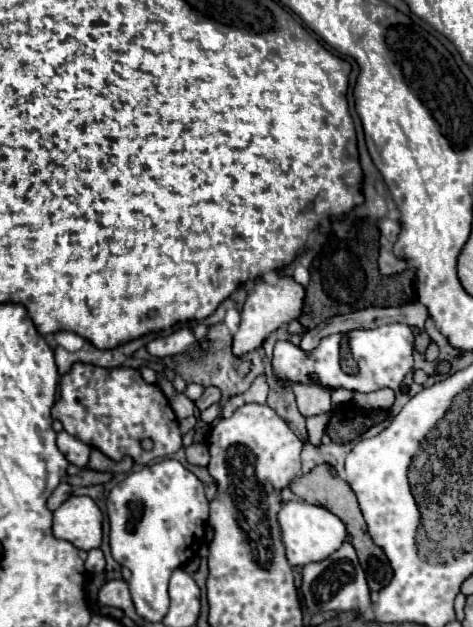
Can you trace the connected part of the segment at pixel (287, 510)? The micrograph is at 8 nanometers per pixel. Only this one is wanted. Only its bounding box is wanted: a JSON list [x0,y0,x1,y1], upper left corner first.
[278,502,348,566]

